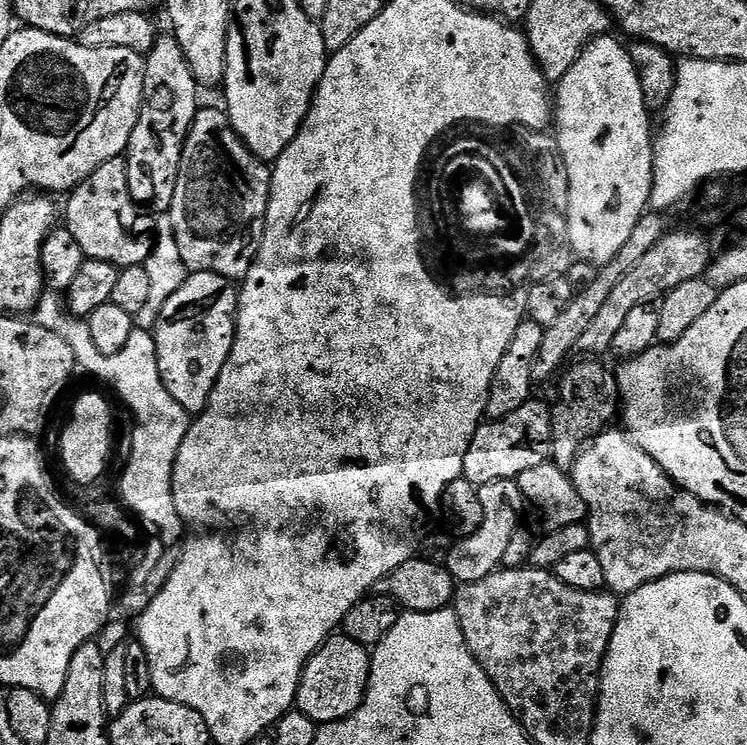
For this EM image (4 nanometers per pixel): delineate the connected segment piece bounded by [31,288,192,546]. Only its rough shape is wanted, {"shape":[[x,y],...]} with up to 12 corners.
{"shape":[[41,291],[31,319],[135,420],[119,499],[165,546],[185,539],[172,471],[192,418],[163,388],[155,335],[104,355],[87,321]]}

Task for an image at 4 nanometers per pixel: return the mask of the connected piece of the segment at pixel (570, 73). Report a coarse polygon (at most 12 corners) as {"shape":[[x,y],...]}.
{"shape":[[628,48],[554,88],[572,255],[609,264],[649,207],[654,124]]}

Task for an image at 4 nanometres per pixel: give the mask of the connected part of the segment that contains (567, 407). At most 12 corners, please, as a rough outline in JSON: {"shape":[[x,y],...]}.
{"shape":[[599,359],[559,377],[551,463],[565,470],[618,416]]}

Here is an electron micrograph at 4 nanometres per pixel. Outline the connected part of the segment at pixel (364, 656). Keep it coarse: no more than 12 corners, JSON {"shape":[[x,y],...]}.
{"shape":[[333,634],[308,657],[295,707],[317,726],[363,702],[372,658]]}

